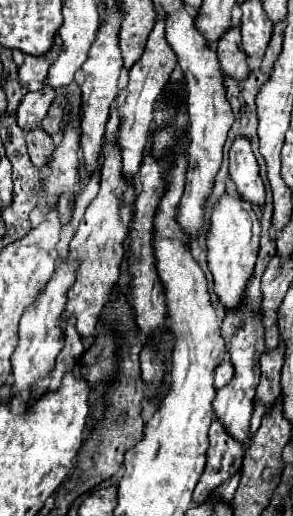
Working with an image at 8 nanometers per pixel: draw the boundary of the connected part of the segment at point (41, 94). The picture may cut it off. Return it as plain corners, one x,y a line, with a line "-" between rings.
43,86
39,90
27,92
25,98
21,100
19,108
17,108
19,126
25,128
25,130
41,126
41,120
47,114
47,110
49,110
51,102
55,100
55,96
57,96
55,88
49,88
49,86

